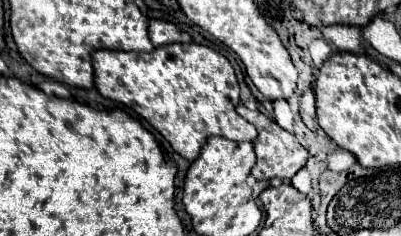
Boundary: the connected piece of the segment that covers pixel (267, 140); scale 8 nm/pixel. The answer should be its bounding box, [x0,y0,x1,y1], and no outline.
[237,105,307,181]

